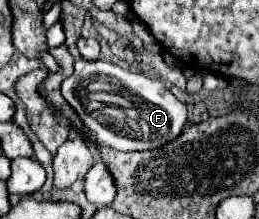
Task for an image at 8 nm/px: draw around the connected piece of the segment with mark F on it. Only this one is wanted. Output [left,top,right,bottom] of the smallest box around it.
[60,58,188,152]

